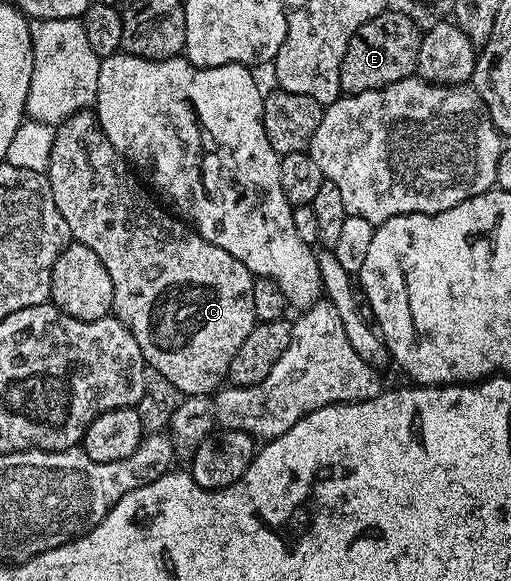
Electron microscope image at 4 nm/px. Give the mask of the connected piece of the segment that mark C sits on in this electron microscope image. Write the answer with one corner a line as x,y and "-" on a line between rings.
77,109
70,117
59,123
55,127
55,131
56,143
52,149
52,159
46,171
48,183
54,192
54,204
58,204
58,212
62,212
62,220
66,220
72,238
82,243
86,248
90,248
90,252
94,252
94,256
98,256
98,260
102,260
102,264
106,264
106,272
110,272
110,280
114,284
112,308
115,317
119,318
121,324
138,340
138,346
145,363
151,369
162,372
162,376
166,376
166,380
170,380
170,384
174,384
174,388
178,388
181,395
211,395
221,389
222,383
228,377
230,360
234,360
238,348
242,348
242,340
246,340
246,336
250,336
250,332
257,324
256,313
254,312
254,275
237,258
230,256
230,252
218,248
218,244
210,244
201,234
197,234
191,225
185,224
179,217
176,217
177,219
171,218
159,206
161,203
149,193
145,183
134,173
133,167
119,154
114,144
104,134
99,119
96,118
91,109

